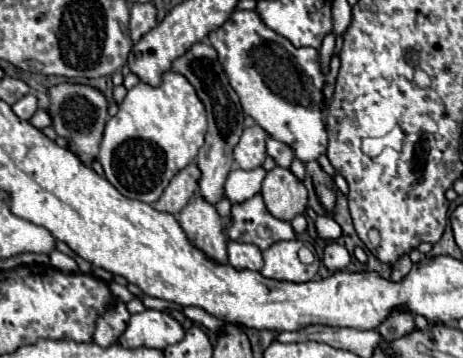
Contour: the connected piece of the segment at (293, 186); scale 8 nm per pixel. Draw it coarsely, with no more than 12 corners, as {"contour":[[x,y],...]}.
{"contour":[[291,170],[267,172],[261,196],[267,212],[293,220],[307,190]]}

